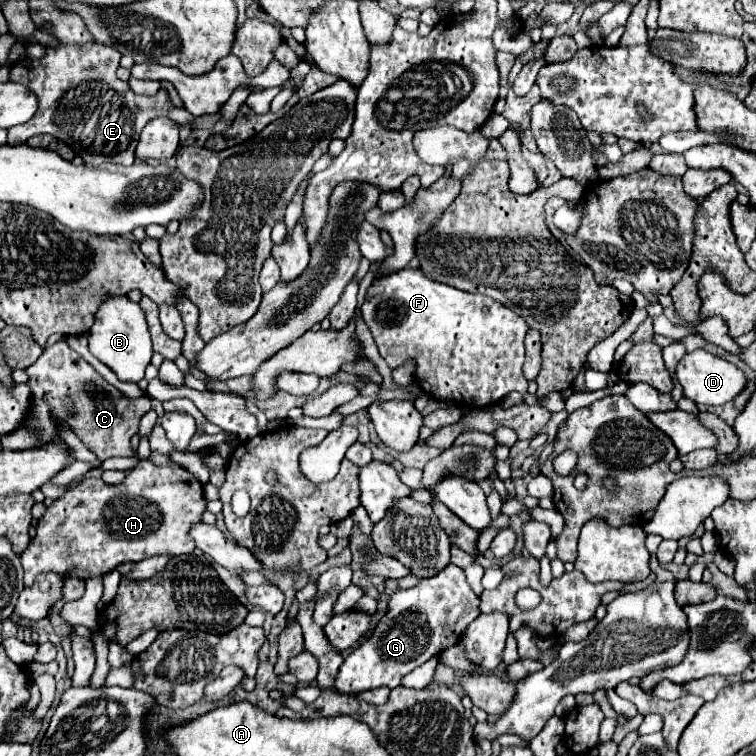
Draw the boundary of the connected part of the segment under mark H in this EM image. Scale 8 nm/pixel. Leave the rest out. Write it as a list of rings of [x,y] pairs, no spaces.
[[[138,461],[134,469],[128,471],[126,479],[118,485],[106,485],[100,477],[88,477],[78,487],[66,491],[56,499],[42,515],[36,527],[36,537],[30,541],[22,553],[24,567],[24,585],[34,585],[36,577],[42,573],[58,573],[62,579],[92,579],[104,577],[112,569],[128,561],[142,561],[154,555],[186,555],[194,551],[194,541],[188,537],[188,527],[200,521],[202,511],[206,509],[202,497],[202,483],[186,469],[176,463],[158,467],[150,461]]]

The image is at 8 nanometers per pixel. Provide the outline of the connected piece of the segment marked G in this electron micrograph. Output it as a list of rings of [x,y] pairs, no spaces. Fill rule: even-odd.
[[[450,563],[438,575],[422,579],[412,589],[396,591],[390,599],[388,613],[378,621],[370,639],[344,659],[334,679],[334,689],[338,693],[356,695],[378,687],[400,687],[402,679],[410,671],[458,643],[466,625],[480,615],[478,603],[480,599],[470,589],[464,569],[458,569],[454,563]]]

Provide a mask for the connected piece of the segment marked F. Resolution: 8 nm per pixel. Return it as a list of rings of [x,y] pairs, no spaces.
[[[400,269],[390,275],[374,279],[368,287],[366,301],[360,307],[366,325],[378,345],[380,355],[390,369],[402,365],[406,359],[416,361],[416,383],[420,389],[442,401],[450,401],[466,409],[486,409],[496,405],[510,391],[526,393],[528,381],[522,373],[524,365],[524,335],[528,325],[514,311],[484,295],[458,291],[450,285],[438,283],[422,273],[422,269]]]

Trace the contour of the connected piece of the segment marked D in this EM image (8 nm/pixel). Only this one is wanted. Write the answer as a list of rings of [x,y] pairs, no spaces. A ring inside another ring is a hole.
[[[704,349],[686,353],[678,361],[676,379],[684,389],[684,397],[694,403],[702,403],[702,405],[722,405],[722,403],[732,401],[744,389],[744,383],[746,383],[744,373],[734,363],[730,363],[718,355],[712,355]]]

